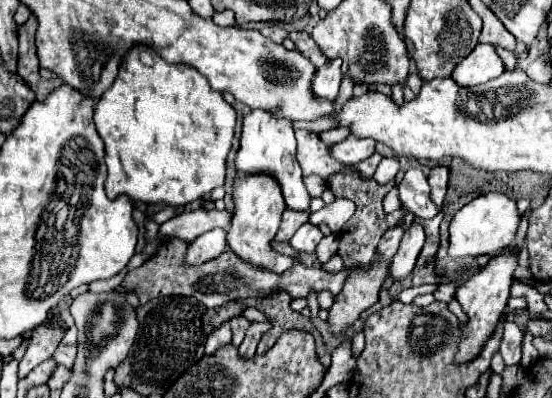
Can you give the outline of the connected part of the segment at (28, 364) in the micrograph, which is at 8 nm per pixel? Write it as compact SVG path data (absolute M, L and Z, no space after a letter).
M37 326L31 336L31 344L25 352L25 356L19 362L19 380L23 380L35 366L39 366L43 360L51 358L59 340L63 338L61 330L49 328L49 326Z

